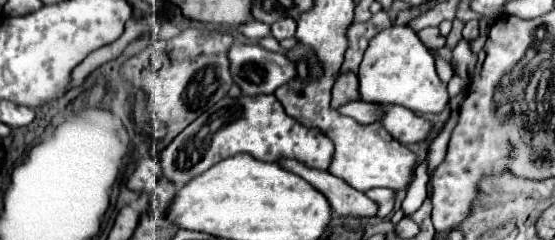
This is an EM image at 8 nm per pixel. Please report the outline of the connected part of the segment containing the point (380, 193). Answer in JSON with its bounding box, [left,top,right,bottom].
[367,188,395,218]

